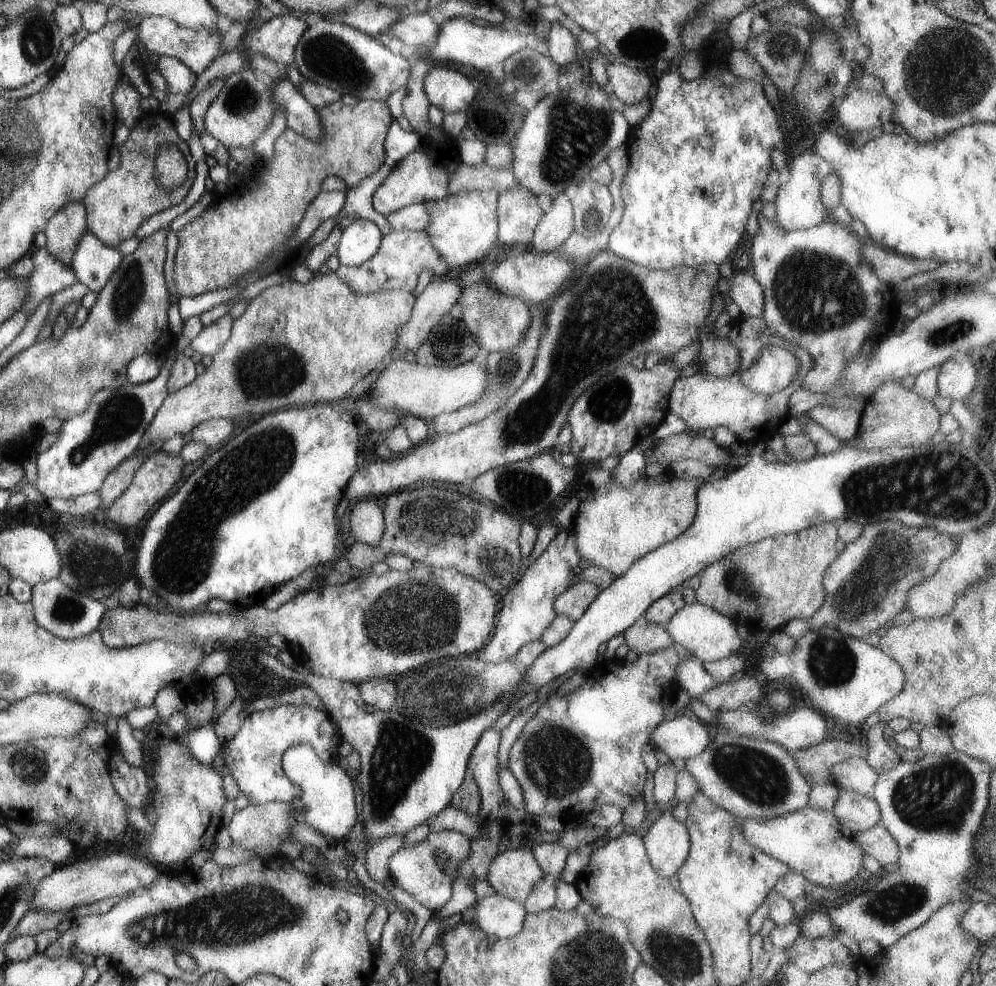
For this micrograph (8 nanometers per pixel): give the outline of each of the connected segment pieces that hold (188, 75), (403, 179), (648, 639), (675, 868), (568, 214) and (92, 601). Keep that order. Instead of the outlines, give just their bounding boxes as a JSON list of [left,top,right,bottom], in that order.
[[156,55,197,93],[372,136,461,215],[623,622,674,655],[643,801,691,878],[529,186,576,253],[29,577,108,639]]

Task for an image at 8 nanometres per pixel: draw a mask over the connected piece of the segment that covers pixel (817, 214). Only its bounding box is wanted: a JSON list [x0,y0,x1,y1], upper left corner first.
[775,152,833,231]

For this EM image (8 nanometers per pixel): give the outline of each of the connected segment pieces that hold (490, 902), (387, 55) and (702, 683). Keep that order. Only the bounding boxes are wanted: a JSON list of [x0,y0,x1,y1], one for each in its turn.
[[473,893,527,939],[291,17,411,101],[675,658,720,699]]

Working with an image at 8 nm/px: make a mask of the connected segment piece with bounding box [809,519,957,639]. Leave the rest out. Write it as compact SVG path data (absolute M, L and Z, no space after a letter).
M894 519L872 521L863 525L862 534L847 544L823 576L826 593L823 603L812 614L809 626L816 631L829 625L845 635L864 639L869 632L881 632L897 614L905 610L905 595L918 583L937 571L940 563L956 552L953 536L930 527L910 528Z

